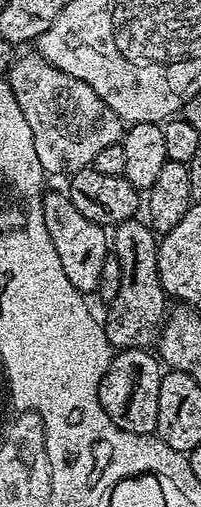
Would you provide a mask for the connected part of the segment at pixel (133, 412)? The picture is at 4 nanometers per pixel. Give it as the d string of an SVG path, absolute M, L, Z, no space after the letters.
M130 347L116 352L109 360L109 368L98 385L97 396L101 402L101 408L107 417L120 431L130 431L132 435L151 435L157 429L157 414L159 413L159 385L163 374L162 364L156 354L140 347Z

